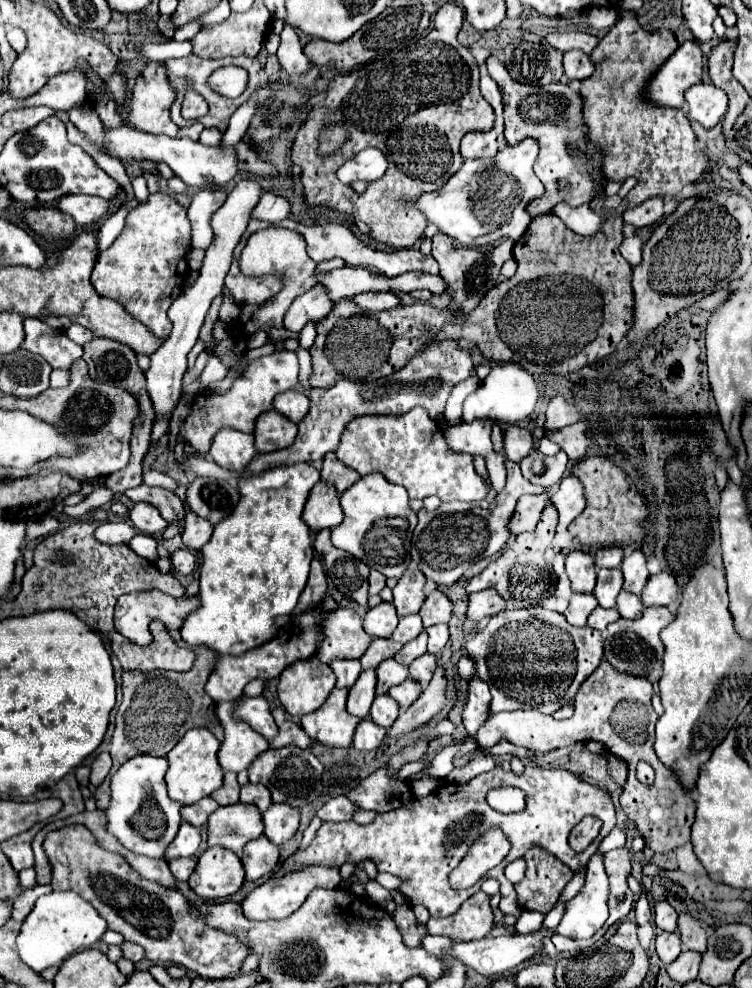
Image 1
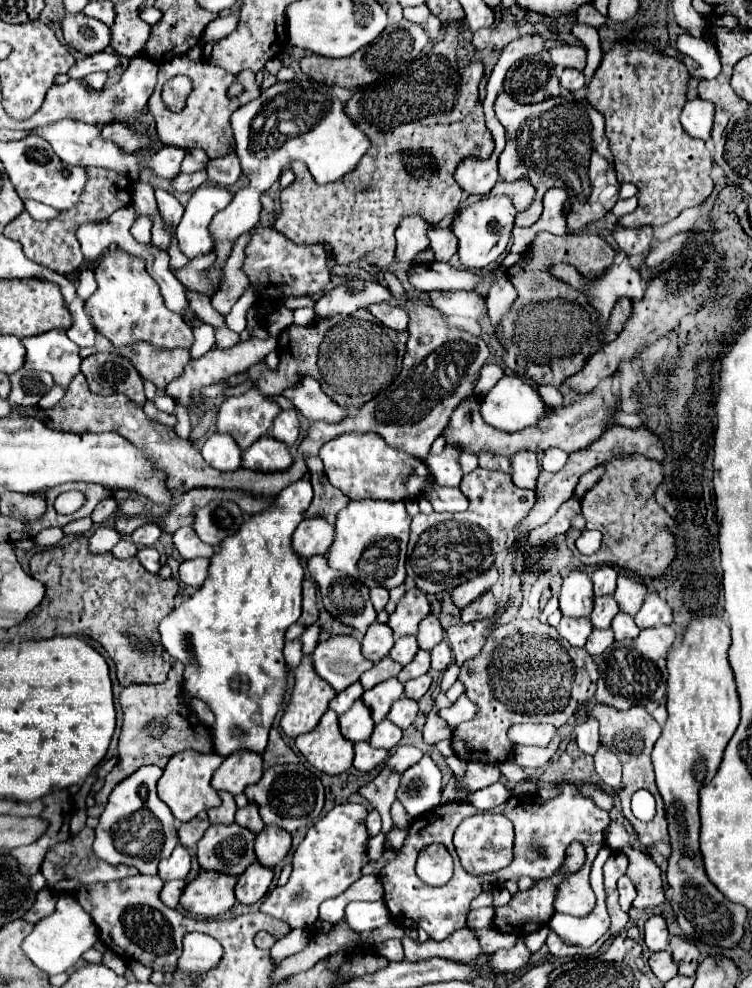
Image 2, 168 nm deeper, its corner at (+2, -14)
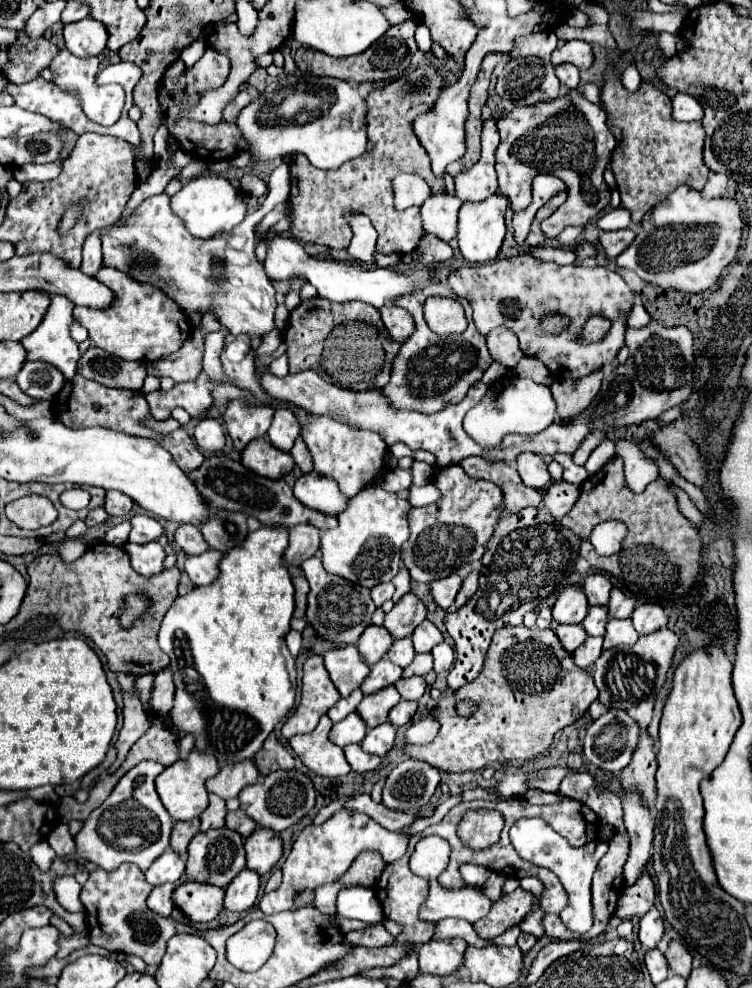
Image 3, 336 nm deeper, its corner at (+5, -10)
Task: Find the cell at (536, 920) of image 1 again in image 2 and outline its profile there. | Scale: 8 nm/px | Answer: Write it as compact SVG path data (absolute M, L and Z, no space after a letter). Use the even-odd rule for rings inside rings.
M517 938L517 944L507 950L497 950L491 956L491 968L493 972L507 972L507 970L517 970L529 962L531 952L525 946L525 938Z

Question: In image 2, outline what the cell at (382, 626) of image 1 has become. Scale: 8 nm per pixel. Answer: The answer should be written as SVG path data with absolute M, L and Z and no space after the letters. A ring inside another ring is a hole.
M373 622L363 636L363 642L361 642L365 658L369 658L373 662L385 658L389 654L389 650L393 648L393 644L395 644L393 630L381 622Z

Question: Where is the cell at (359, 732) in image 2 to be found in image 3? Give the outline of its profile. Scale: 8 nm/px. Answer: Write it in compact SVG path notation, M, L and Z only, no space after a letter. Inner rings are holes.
M350 714L342 722L334 724L330 730L330 740L340 748L348 744L360 744L364 736L366 736L366 724L362 722L362 718L358 718L358 714Z

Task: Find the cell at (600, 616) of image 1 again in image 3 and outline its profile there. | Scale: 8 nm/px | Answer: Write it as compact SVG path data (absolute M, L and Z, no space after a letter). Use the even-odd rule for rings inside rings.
M586 638L586 642L574 652L574 664L582 670L590 670L602 654L602 638Z

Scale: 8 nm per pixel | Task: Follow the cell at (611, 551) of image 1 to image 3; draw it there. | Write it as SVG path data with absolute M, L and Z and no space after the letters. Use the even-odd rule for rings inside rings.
M588 574L582 586L590 606L606 606L612 590L612 582L604 574Z

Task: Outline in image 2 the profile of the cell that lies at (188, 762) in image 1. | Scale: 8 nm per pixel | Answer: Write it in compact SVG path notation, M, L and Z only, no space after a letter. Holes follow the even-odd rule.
M195 750L177 752L169 760L167 768L163 770L163 776L159 778L157 794L171 808L171 812L173 812L173 816L177 820L189 822L201 810L209 810L209 808L215 808L215 806L221 804L221 798L219 798L217 790L211 786L211 776L219 768L221 762L223 762L223 758L219 754L215 754L215 752L201 754L201 752L195 752Z

